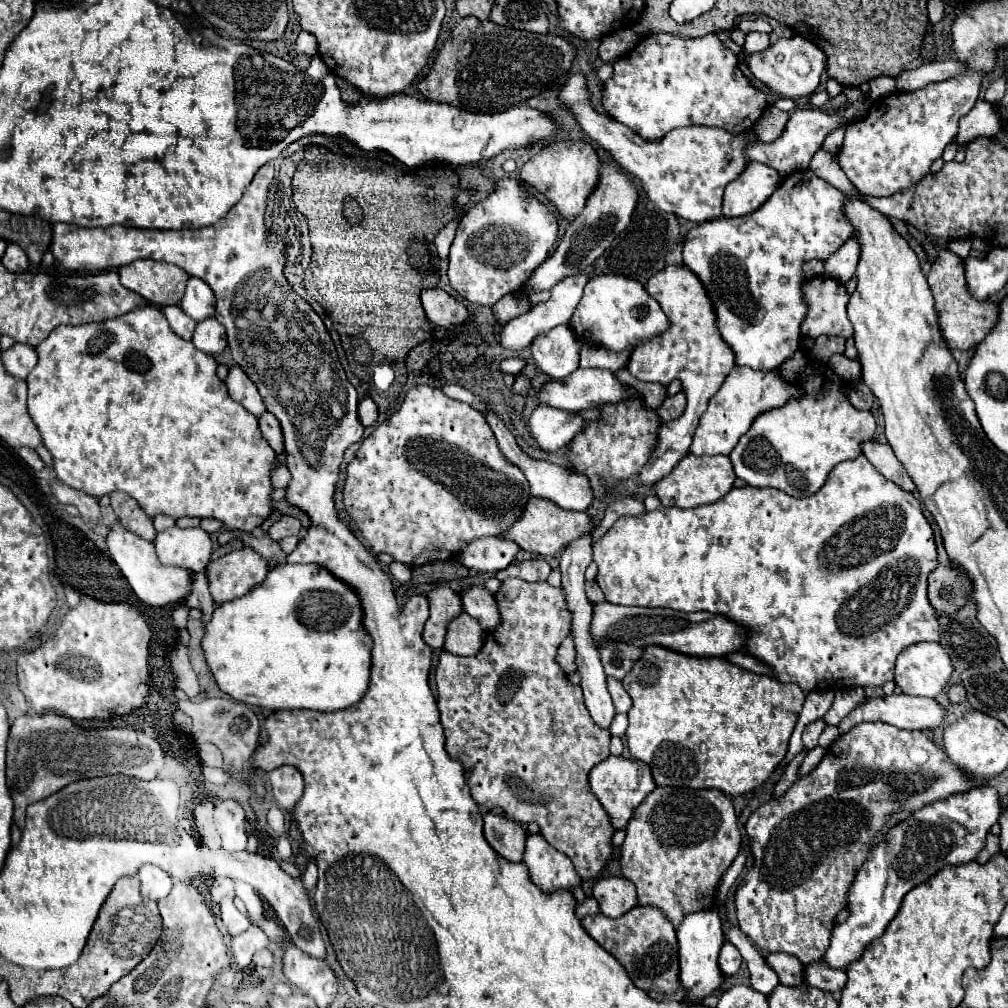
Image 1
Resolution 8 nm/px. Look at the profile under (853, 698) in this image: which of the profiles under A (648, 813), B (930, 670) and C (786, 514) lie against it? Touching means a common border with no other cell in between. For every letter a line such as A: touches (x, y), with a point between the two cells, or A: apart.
A: apart
B: apart
C: touches (850, 686)

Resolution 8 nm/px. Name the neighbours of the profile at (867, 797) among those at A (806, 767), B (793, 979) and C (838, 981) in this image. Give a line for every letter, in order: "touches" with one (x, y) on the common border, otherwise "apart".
A: touches (815, 765)
B: touches (788, 953)
C: touches (812, 962)

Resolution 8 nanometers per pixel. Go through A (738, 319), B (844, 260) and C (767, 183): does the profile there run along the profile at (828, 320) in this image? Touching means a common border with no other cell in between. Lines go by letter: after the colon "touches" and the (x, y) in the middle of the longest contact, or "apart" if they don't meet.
A: touches (807, 308)
B: touches (835, 278)
C: apart

